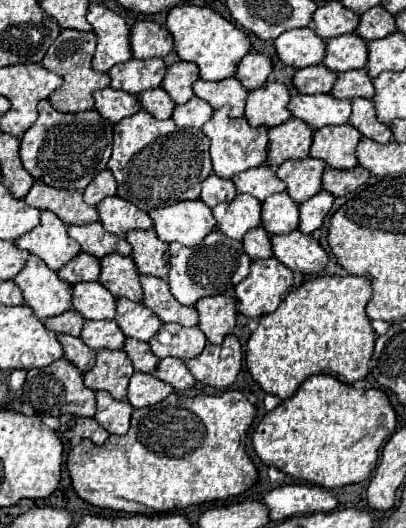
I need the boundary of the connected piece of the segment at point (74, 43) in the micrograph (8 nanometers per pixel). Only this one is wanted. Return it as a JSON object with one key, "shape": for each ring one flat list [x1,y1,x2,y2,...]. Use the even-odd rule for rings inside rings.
{"shape":[[62,29,60,37,50,45,46,57,42,59,42,65,48,71,54,71,60,77,64,77,64,85,50,95,50,103,56,111,80,113,80,111,86,111,86,109,94,109,94,99,92,99,94,91,110,87,110,75,98,73,98,71,92,69,90,59,94,55,94,47,96,47,94,31,84,33,84,31,74,31,74,29]]}

